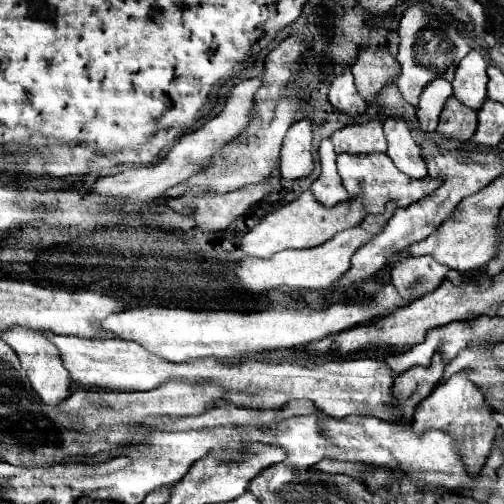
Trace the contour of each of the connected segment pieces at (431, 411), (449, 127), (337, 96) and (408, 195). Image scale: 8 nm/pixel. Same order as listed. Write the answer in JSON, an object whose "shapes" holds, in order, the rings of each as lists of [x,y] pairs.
{"shapes":[[[[464,371],[452,375],[444,385],[436,385],[436,389],[416,407],[412,425],[416,425],[416,433],[424,433],[424,429],[440,429],[448,433],[456,441],[456,449],[460,449],[468,473],[476,473],[476,469],[484,465],[484,457],[488,457],[488,449],[492,447],[498,429],[482,391],[468,381]]],[[[450,97],[440,115],[440,123],[436,131],[446,139],[468,141],[476,133],[476,125],[478,125],[476,111],[462,105],[456,97]]],[[[344,71],[342,75],[338,75],[328,91],[330,103],[346,115],[362,115],[366,111],[366,101],[360,97],[356,85],[354,85],[354,77],[350,71]]],[[[342,153],[338,155],[338,173],[342,177],[342,183],[346,191],[352,197],[362,197],[364,199],[364,211],[366,213],[384,213],[384,205],[388,201],[396,201],[398,207],[408,207],[412,203],[418,203],[420,199],[428,197],[438,185],[440,179],[424,177],[424,179],[410,179],[402,171],[396,169],[392,159],[388,155],[348,155]]]]}

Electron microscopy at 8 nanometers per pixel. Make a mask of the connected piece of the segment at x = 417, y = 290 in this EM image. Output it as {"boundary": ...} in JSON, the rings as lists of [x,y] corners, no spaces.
{"boundary":[[[404,257],[392,269],[392,283],[406,303],[432,293],[448,275],[448,267],[432,257]]]}

